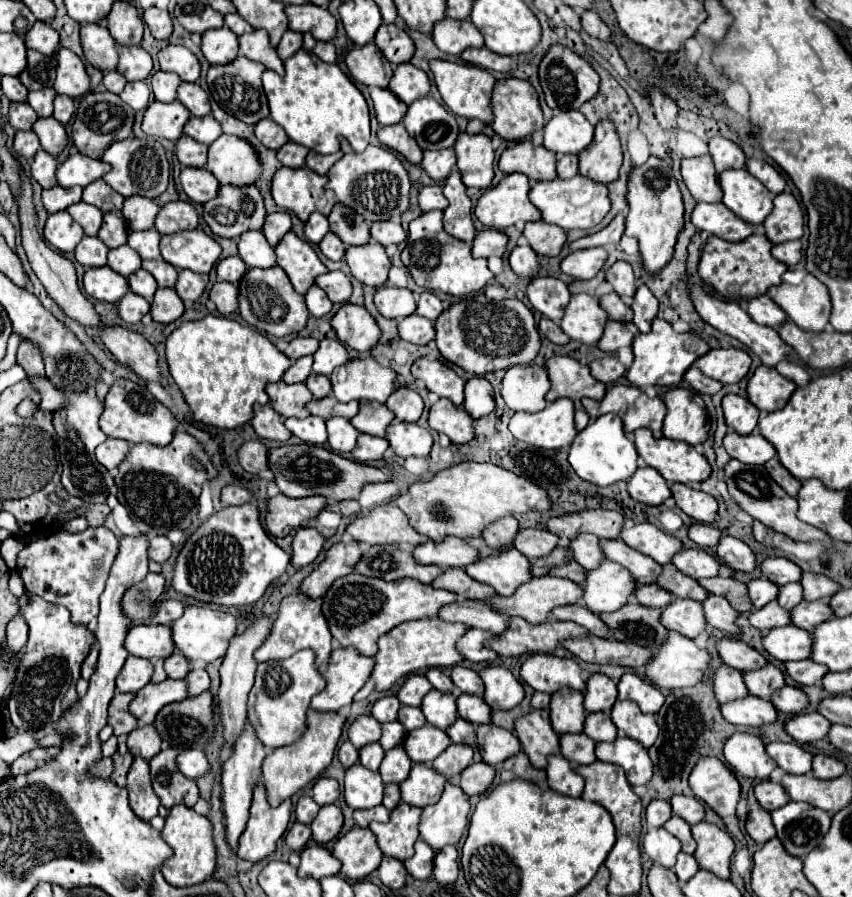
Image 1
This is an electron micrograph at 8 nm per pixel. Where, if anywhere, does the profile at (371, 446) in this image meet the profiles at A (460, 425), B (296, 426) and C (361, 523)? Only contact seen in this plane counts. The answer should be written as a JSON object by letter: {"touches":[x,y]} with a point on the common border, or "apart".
{"A":"apart","B":"apart","C":"apart"}

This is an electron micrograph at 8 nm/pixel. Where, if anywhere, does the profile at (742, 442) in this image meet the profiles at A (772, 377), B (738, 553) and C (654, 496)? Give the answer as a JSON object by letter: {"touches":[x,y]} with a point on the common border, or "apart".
{"A":"apart","B":"apart","C":"apart"}

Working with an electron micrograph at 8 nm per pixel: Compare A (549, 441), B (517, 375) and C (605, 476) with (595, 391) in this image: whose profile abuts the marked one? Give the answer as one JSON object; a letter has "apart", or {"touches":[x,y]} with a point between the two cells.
{"A":{"touches":[573,408]},"B":{"touches":[550,386]},"C":{"touches":[584,427]}}

